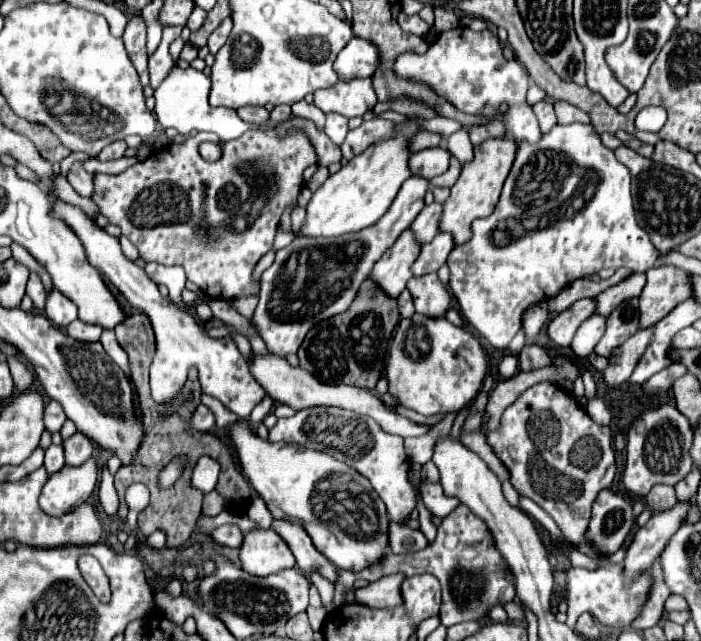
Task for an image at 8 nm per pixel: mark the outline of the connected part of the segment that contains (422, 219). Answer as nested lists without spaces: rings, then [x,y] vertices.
[[[432,202],[410,224],[410,228],[416,232],[416,238],[420,240],[420,244],[428,244],[440,232],[440,218],[442,218],[442,204]]]

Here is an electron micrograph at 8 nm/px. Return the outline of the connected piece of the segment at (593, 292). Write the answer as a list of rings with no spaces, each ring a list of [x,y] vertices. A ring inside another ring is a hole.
[[[620,268],[620,270],[616,270],[614,276],[610,276],[610,278],[606,278],[606,280],[602,280],[598,274],[580,278],[580,280],[576,280],[576,282],[568,284],[568,288],[564,288],[564,292],[560,292],[560,296],[548,300],[548,308],[550,308],[550,312],[560,314],[560,312],[564,312],[566,308],[570,308],[576,300],[580,300],[580,298],[594,298],[594,296],[598,296],[600,292],[604,292],[606,288],[610,288],[610,286],[618,284],[620,280],[624,280],[628,274],[632,274],[632,270]]]

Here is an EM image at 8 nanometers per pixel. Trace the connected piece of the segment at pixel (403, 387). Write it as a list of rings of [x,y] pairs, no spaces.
[[[418,312],[412,314],[412,318],[402,318],[398,322],[396,338],[392,340],[390,356],[384,364],[388,394],[394,396],[400,406],[412,408],[424,416],[458,414],[474,402],[486,374],[488,356],[476,336],[450,324],[444,316],[432,318]]]

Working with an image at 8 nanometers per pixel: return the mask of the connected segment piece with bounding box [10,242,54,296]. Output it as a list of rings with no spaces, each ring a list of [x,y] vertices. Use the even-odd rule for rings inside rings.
[[[12,242],[12,254],[14,254],[14,258],[20,262],[20,264],[24,264],[29,270],[35,271],[42,280],[46,296],[50,293],[50,290],[54,288],[51,276],[48,274],[46,269],[38,263],[24,246],[20,246],[20,244],[16,244],[16,242]]]

